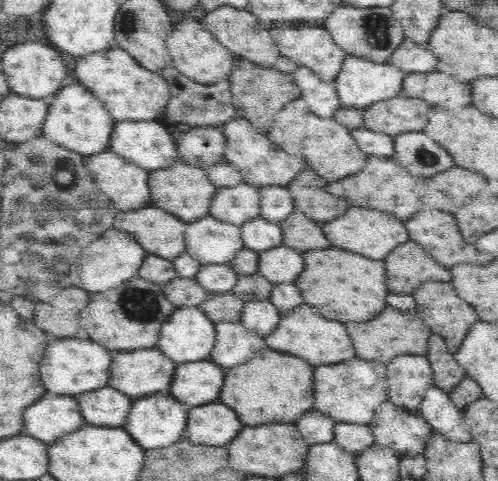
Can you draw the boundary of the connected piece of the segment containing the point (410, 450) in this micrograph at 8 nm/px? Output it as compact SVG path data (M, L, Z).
M383 402L369 422L376 444L388 446L399 456L417 456L424 452L433 429L418 412Z

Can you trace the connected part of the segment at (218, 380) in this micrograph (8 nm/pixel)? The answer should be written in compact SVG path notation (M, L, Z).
M210 359L179 364L167 393L191 407L211 403L219 398L225 372Z

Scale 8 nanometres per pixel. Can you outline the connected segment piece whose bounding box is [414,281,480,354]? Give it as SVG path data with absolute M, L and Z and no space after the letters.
M426 281L416 288L416 314L429 326L432 332L439 334L445 341L448 350L454 354L462 344L466 333L473 324L480 321L475 308L457 295L454 287L448 282Z

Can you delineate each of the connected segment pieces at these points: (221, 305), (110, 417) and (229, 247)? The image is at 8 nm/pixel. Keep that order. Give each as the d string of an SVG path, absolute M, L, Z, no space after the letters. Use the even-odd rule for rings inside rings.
M232 292L210 294L199 307L214 322L239 322L245 302Z
M109 385L74 397L85 422L96 426L123 426L134 401Z
M210 215L187 223L185 252L203 264L222 264L244 248L239 226Z

